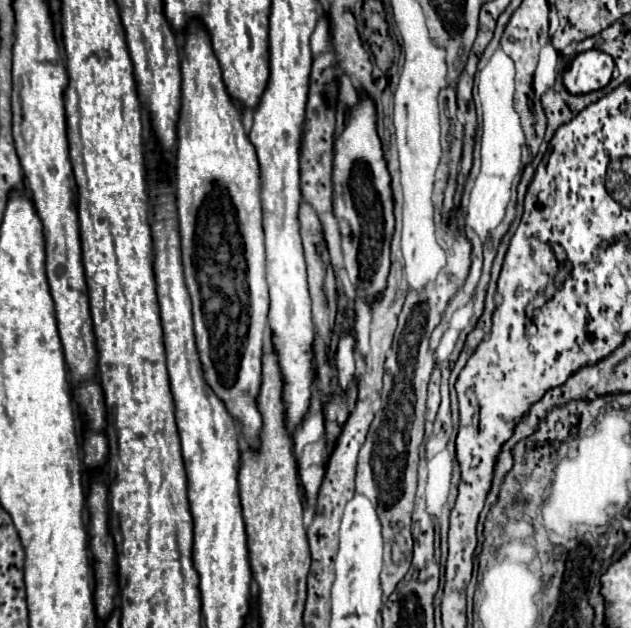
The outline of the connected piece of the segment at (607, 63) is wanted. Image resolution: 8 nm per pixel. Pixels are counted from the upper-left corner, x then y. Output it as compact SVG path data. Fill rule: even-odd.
M586 50L578 54L564 72L564 86L570 94L588 94L604 88L614 70L614 60L602 50Z

